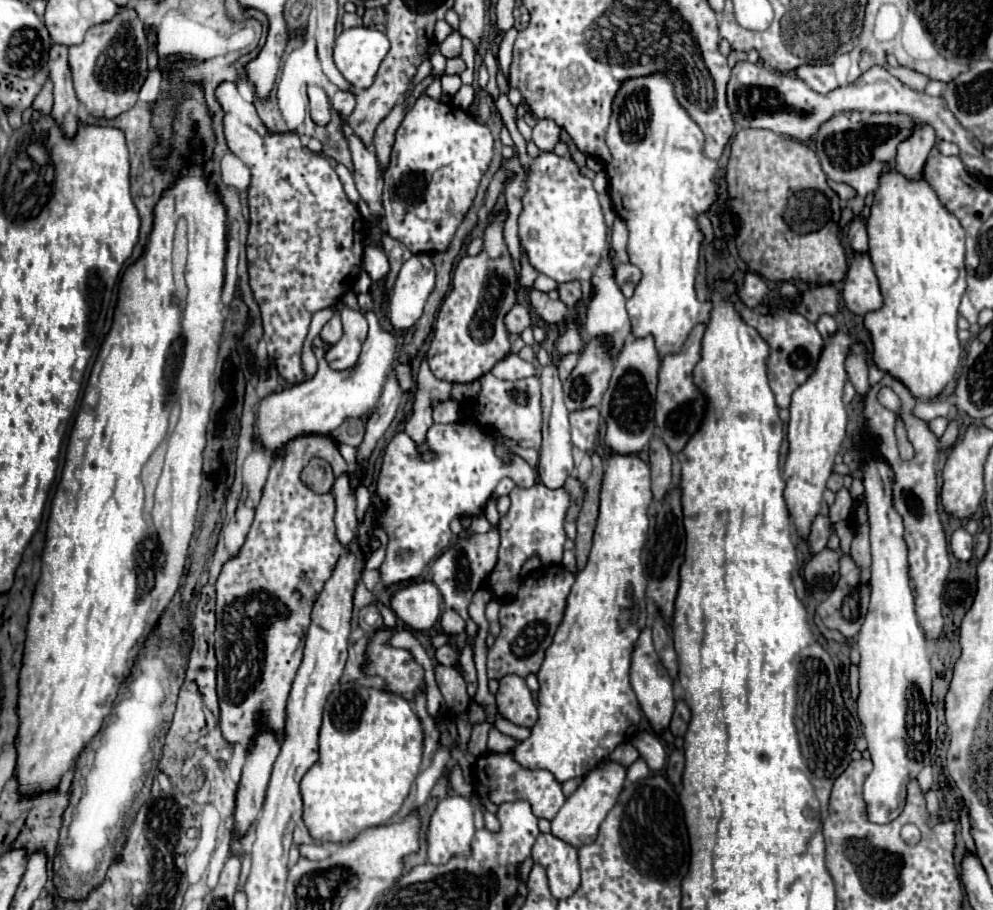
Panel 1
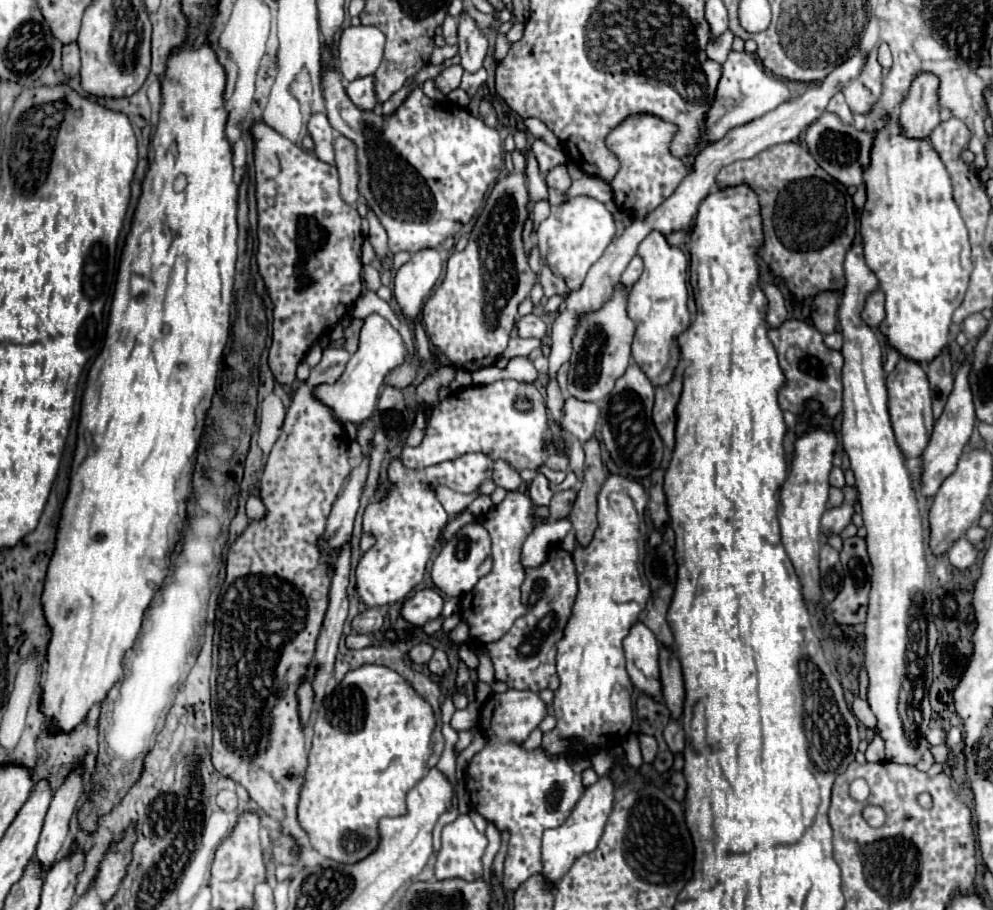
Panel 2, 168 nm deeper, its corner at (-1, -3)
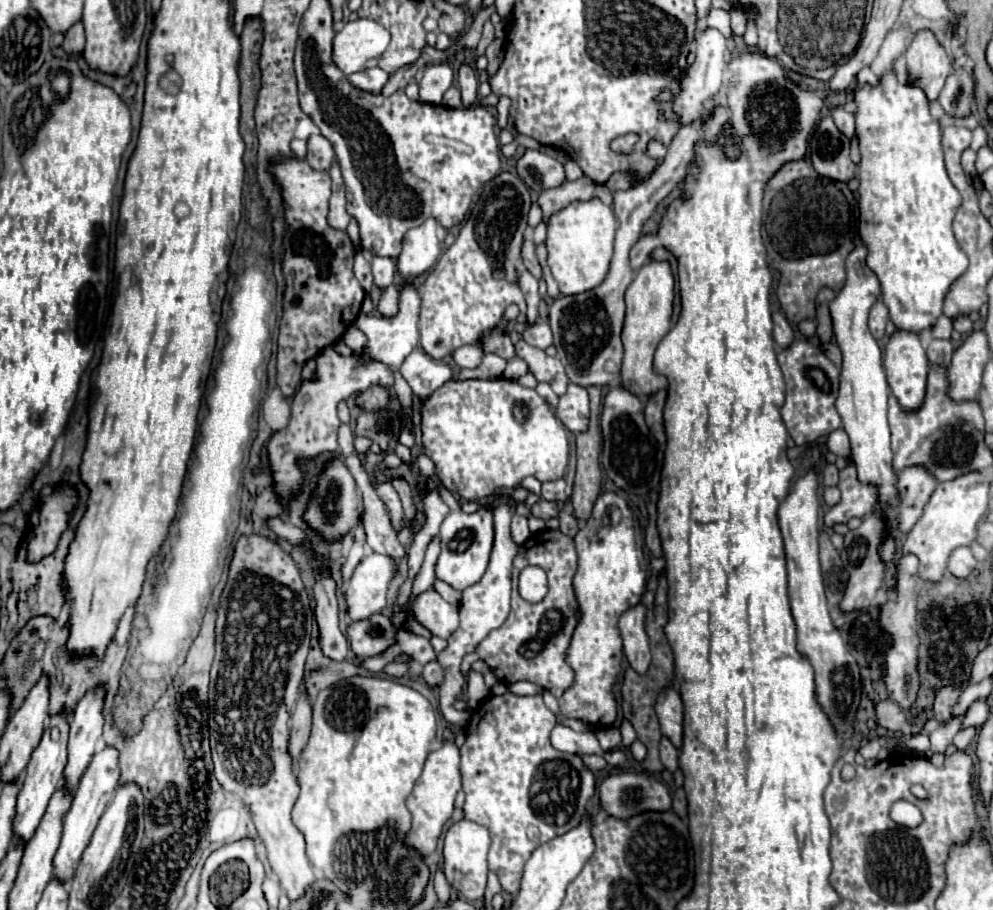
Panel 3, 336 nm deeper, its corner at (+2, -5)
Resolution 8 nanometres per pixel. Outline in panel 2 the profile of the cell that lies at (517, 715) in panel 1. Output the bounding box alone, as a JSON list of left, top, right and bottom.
[467,688,583,892]

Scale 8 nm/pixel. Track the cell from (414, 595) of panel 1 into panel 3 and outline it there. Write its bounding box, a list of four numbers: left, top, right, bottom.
[412,588,458,638]

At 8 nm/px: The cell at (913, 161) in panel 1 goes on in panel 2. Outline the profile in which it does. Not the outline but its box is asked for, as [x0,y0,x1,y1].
[899,72,941,140]

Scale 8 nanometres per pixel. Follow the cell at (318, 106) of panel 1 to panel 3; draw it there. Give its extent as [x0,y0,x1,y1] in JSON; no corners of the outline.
[306,134,336,170]

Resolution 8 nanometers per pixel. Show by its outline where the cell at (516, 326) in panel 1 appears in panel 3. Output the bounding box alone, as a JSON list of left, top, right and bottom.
[524,320,552,350]

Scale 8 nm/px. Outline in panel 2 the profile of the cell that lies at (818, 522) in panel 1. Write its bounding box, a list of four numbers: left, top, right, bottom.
[821,486,857,536]

